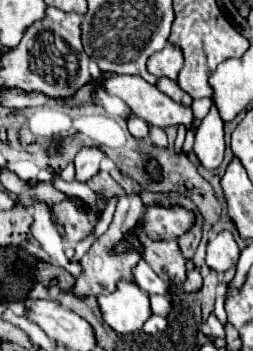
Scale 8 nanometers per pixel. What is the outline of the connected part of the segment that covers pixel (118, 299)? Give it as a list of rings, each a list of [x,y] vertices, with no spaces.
[[[119,282],[113,294],[97,300],[105,322],[119,334],[139,332],[151,316],[149,296],[135,282]]]

